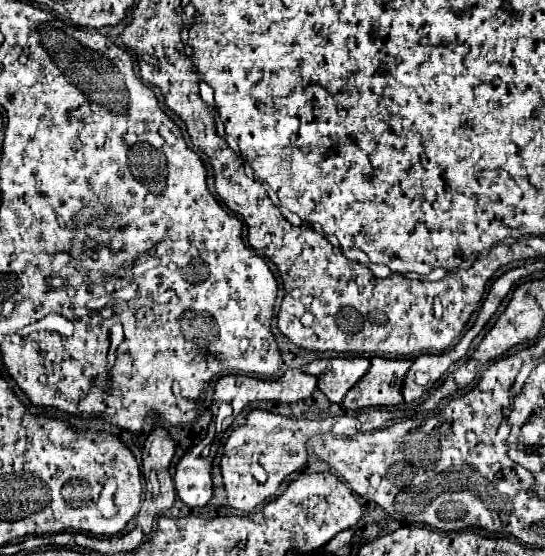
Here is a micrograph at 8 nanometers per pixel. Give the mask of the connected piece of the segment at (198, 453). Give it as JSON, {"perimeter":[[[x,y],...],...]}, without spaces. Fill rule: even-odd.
{"perimeter":[[[205,437],[189,448],[175,466],[175,490],[177,496],[191,508],[205,506],[213,496],[211,484],[212,456],[218,449],[217,440]],[[206,446],[211,446],[210,456],[203,456]]]}

